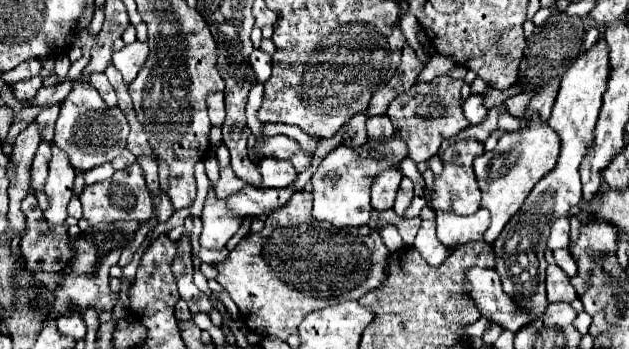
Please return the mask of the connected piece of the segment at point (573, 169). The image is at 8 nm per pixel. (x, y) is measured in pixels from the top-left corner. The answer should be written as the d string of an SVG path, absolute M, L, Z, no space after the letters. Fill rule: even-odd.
M599 40L591 50L587 50L581 58L575 60L575 64L565 72L561 80L559 94L553 104L553 114L549 118L549 126L559 134L561 140L561 152L555 168L545 174L531 194L527 196L521 210L507 222L503 228L503 234L495 240L495 272L499 274L503 282L503 290L513 298L519 300L519 306L527 312L535 314L535 320L543 316L547 308L547 294L545 294L545 268L547 262L543 258L545 242L549 236L551 222L571 210L571 206L579 204L583 200L581 192L581 178L579 178L579 166L587 152L593 146L593 130L597 124L597 116L601 110L601 96L607 90L607 78L609 78L609 50L603 40Z

